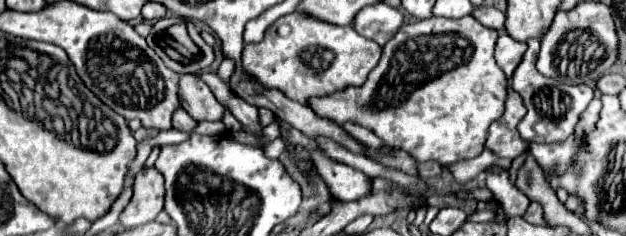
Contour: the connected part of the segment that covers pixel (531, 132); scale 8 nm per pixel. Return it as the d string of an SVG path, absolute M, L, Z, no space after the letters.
M530 40L526 54L511 78L512 90L522 96L526 106L526 116L520 120L520 136L526 142L560 142L574 132L580 112L594 98L594 90L586 84L570 86L540 74L536 69L539 50L540 40Z

